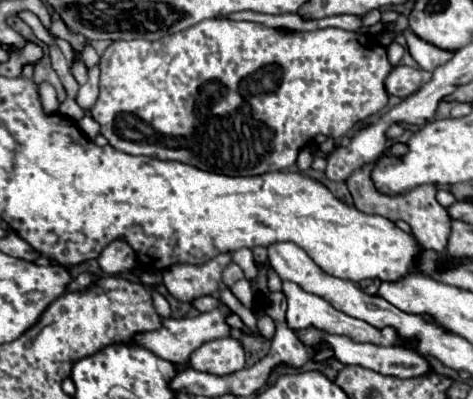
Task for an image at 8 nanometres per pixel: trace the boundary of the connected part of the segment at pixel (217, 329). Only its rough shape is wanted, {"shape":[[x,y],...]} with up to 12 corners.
{"shape":[[225,305],[193,319],[163,319],[135,335],[143,347],[175,365],[191,351],[229,335]]}

